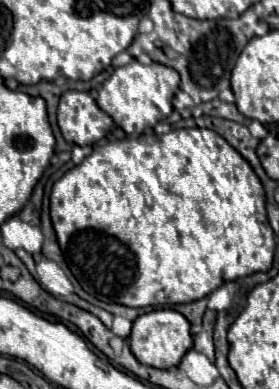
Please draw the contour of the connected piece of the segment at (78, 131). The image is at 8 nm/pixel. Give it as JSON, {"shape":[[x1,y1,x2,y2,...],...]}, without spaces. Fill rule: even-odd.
{"shape":[[65,91,57,109,57,123,67,143,91,145,105,137,113,119,97,107,89,93]]}

